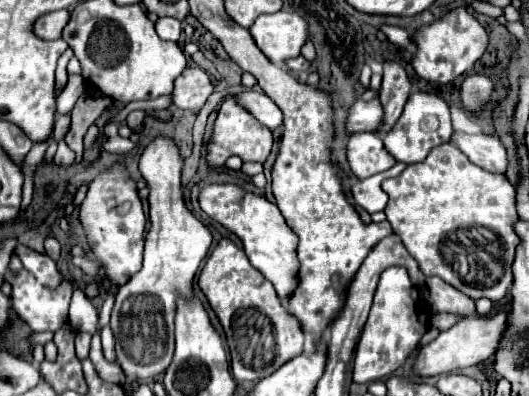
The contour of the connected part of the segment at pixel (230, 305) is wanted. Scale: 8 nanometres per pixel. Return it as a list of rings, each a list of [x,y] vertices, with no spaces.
[[[222,238],[216,244],[200,272],[198,284],[224,328],[236,380],[262,380],[302,352],[304,330],[300,320],[282,308],[274,286],[250,264],[244,250],[232,240]]]

